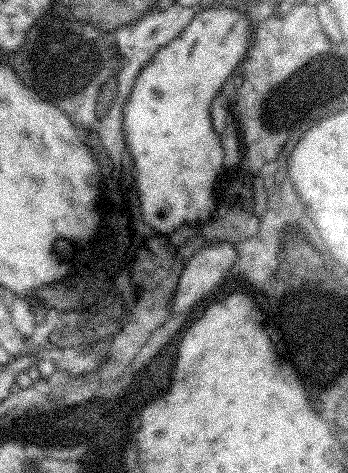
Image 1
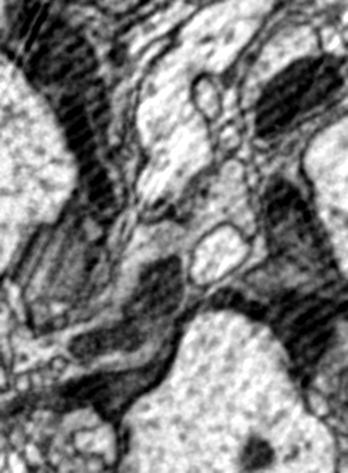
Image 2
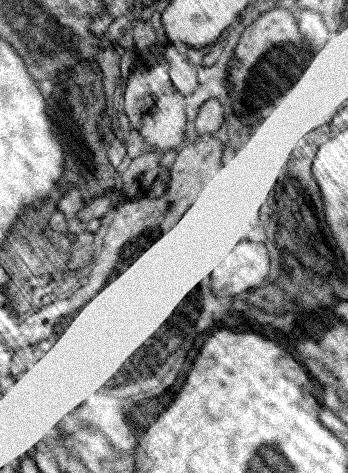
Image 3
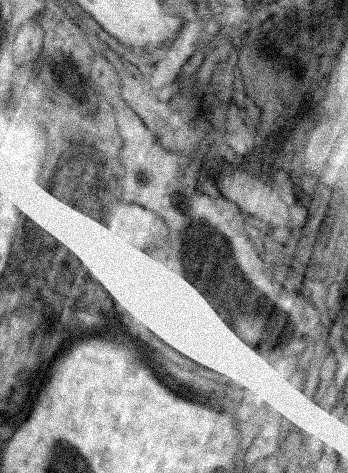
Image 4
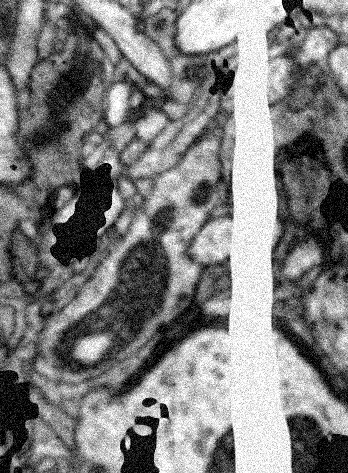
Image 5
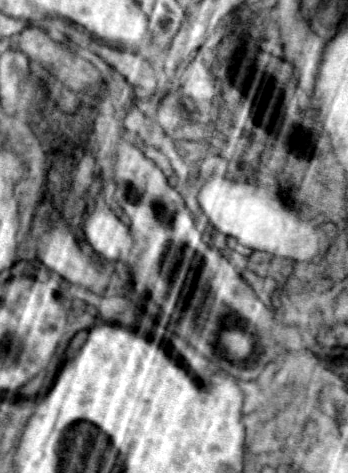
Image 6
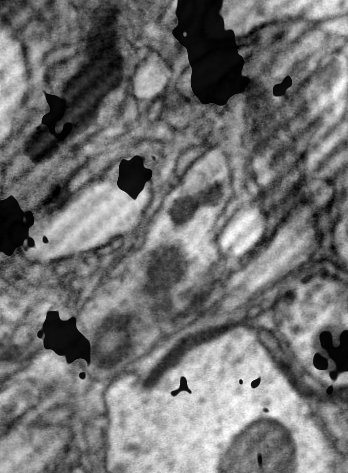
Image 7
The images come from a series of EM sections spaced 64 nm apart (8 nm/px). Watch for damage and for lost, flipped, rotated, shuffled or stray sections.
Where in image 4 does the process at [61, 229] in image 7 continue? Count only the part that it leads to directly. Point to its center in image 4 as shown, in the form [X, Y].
[252, 196]

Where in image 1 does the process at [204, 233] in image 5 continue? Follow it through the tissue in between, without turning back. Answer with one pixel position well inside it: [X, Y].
[208, 268]

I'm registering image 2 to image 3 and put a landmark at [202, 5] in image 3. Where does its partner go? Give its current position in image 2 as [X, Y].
[220, 25]

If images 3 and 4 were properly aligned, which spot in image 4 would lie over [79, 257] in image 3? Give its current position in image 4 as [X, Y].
[273, 252]

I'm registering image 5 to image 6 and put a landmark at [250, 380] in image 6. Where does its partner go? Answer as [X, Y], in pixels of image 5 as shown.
[71, 383]

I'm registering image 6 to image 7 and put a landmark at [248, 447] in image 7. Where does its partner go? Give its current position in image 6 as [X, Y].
[99, 447]

